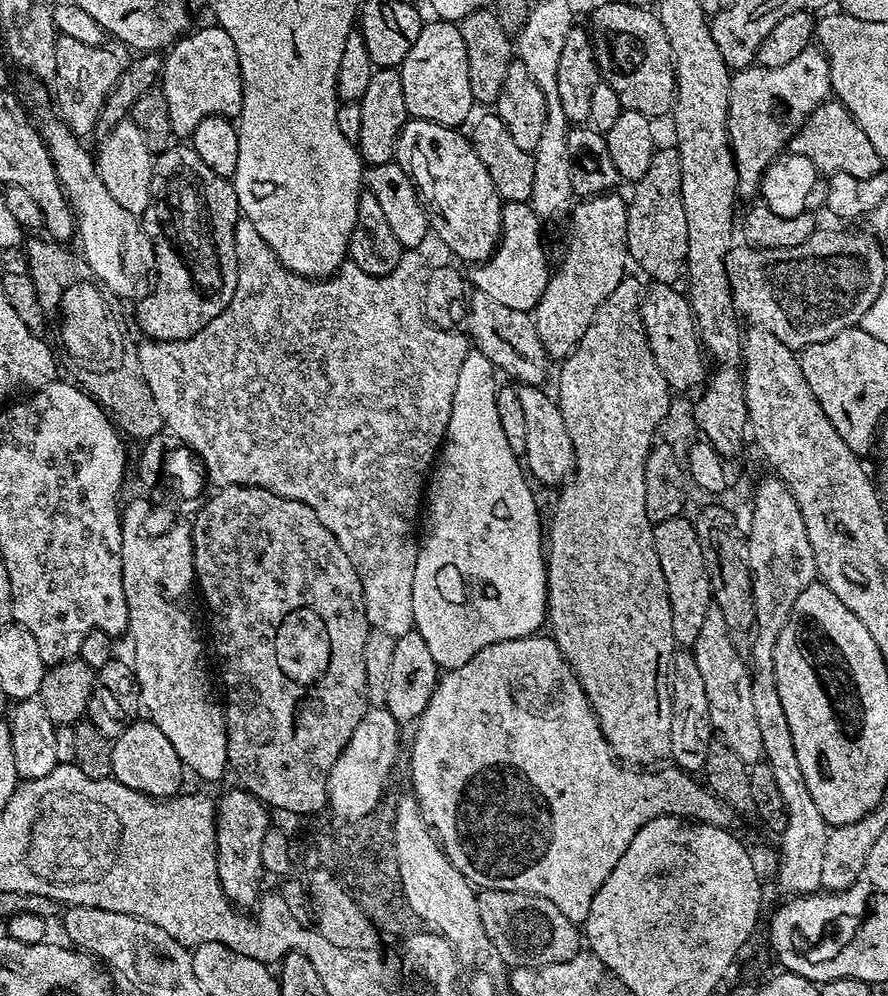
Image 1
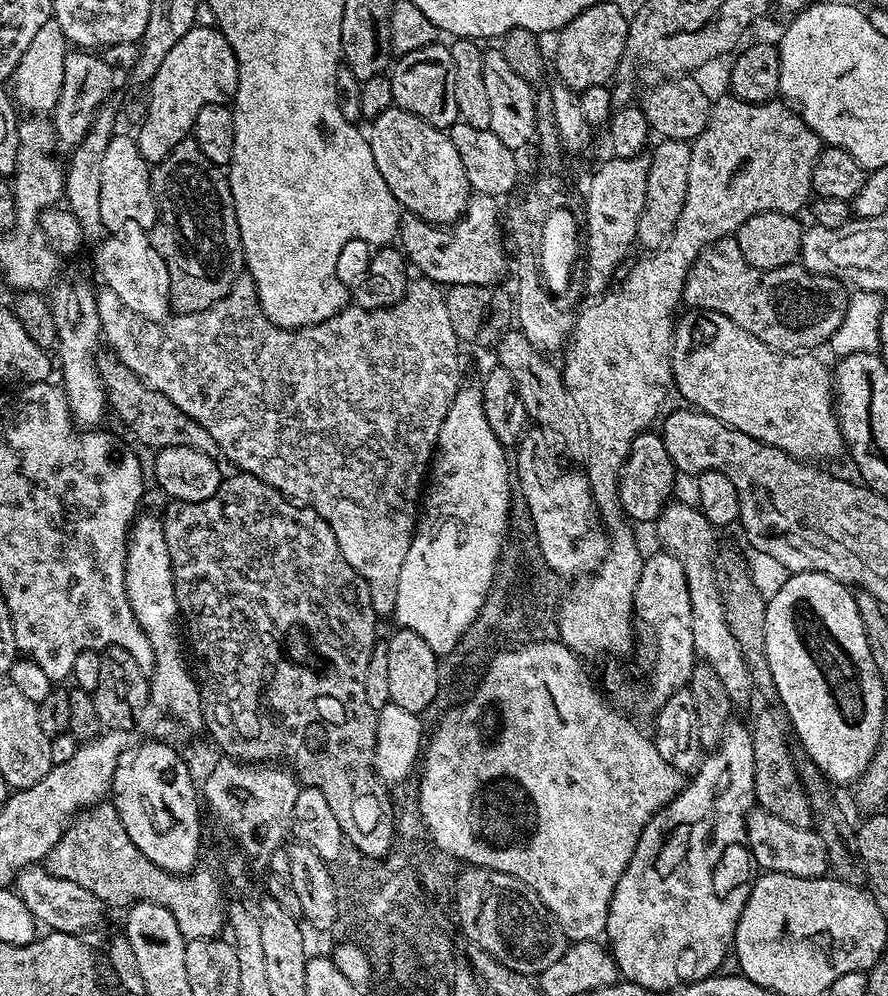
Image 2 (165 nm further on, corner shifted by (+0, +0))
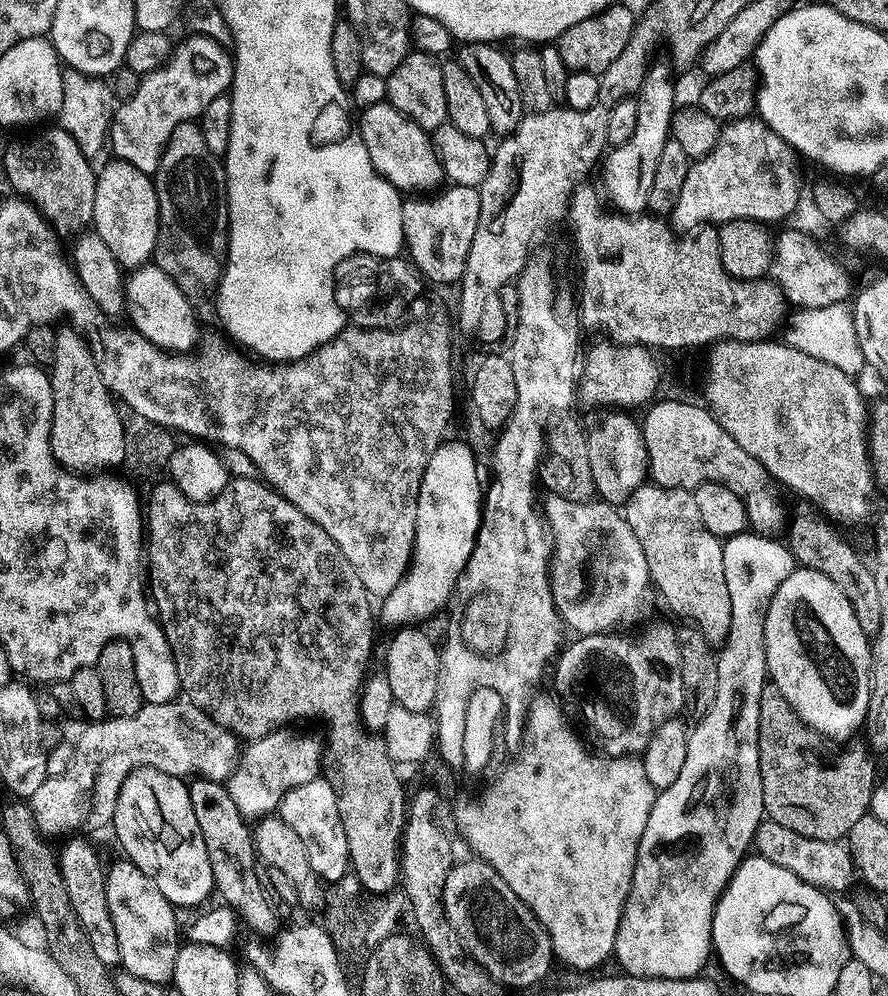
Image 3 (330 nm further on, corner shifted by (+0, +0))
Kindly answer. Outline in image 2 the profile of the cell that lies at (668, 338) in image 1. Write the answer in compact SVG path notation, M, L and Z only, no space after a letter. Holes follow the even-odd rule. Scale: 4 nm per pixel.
M703 310L685 311L685 316L675 321L672 333L672 383L675 391L680 391L680 396L685 405L691 406L695 411L710 414L711 417L718 418L724 425L746 434L763 444L769 445L787 453L801 462L820 462L816 460L830 460L843 455L845 442L842 438L840 423L835 415L834 407L834 376L820 360L815 360L812 354L793 354L790 352L778 352L774 348L768 348L758 338L754 338L746 330L742 330L730 318L726 318L720 312L705 312Z

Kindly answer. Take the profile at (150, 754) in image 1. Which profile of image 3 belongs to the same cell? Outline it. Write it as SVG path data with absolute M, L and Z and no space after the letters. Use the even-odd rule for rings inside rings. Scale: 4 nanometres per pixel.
M135 768L122 782L111 822L124 851L121 853L180 910L202 903L216 887L188 790L189 785L179 776L158 769Z

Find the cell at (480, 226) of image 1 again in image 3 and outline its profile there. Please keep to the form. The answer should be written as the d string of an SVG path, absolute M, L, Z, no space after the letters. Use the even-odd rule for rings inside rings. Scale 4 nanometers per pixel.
M385 102L363 109L358 116L358 131L366 146L366 154L370 154L370 162L374 162L378 174L386 177L401 193L418 194L423 190L432 190L439 180L445 179L429 133L403 116L393 104Z

